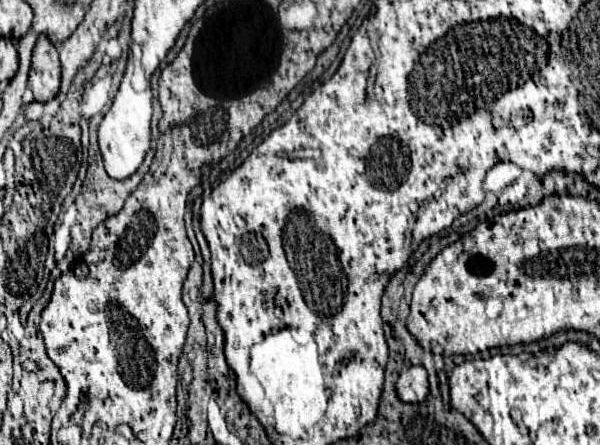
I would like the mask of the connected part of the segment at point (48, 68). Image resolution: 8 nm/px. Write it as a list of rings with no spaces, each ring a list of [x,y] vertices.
[[[38,38],[34,46],[28,88],[32,90],[36,102],[56,98],[60,90],[60,60],[54,44],[48,38]]]

